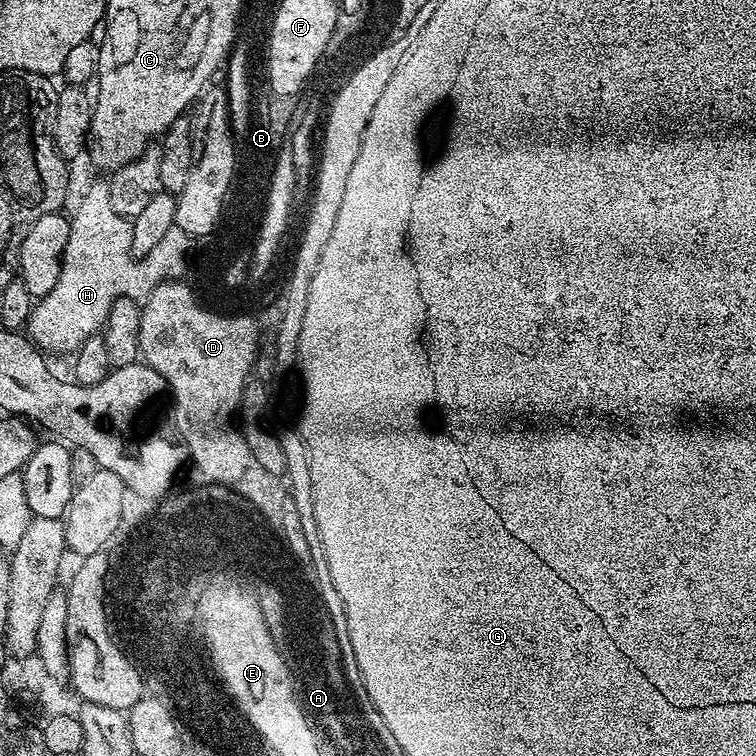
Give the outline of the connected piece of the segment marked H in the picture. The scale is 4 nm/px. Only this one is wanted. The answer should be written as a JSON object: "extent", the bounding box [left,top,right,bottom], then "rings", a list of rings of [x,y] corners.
{"extent":[26,184,149,353],"rings":[[[92,184],[88,193],[80,200],[76,213],[71,213],[72,229],[66,242],[62,270],[58,274],[58,282],[54,282],[54,290],[50,294],[39,297],[35,301],[32,313],[28,315],[26,325],[27,335],[33,344],[45,353],[68,352],[75,353],[86,338],[97,335],[107,322],[111,304],[123,296],[135,297],[145,287],[149,277],[149,266],[131,256],[132,220],[122,217],[114,210],[110,202],[108,184]]]}

